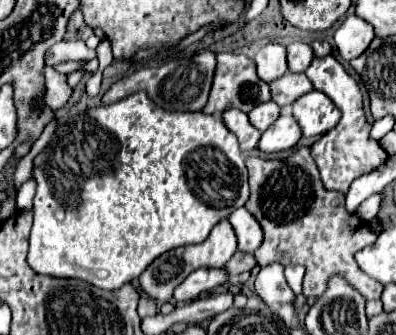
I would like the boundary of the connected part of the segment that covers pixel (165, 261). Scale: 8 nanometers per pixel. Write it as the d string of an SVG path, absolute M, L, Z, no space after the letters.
M221 220L217 226L213 226L209 238L201 244L193 244L193 246L181 246L175 250L169 250L167 254L161 254L155 262L151 262L147 266L147 270L139 276L139 284L141 288L147 292L149 298L157 300L159 304L171 302L173 298L173 290L197 268L223 268L223 264L227 264L231 260L231 256L237 250L237 240L235 240L235 232L229 224L229 220Z

